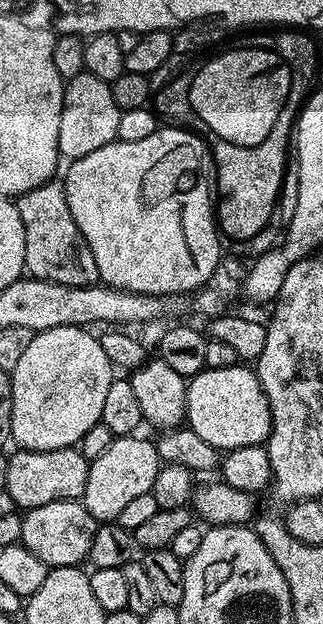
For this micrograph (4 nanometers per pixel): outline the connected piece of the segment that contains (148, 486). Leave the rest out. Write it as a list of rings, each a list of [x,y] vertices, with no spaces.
[[[117,436],[113,438],[110,448],[102,456],[91,460],[88,466],[86,489],[80,500],[98,523],[115,522],[123,507],[132,498],[144,496],[151,492],[153,483],[161,469],[156,444],[142,436]]]

